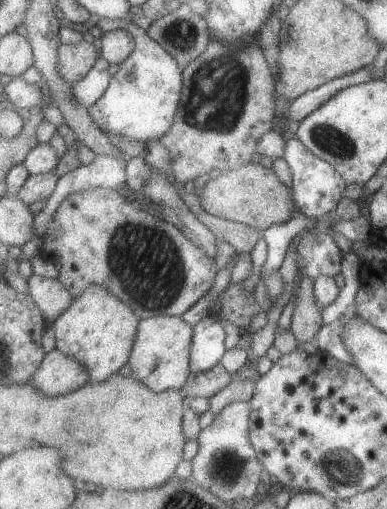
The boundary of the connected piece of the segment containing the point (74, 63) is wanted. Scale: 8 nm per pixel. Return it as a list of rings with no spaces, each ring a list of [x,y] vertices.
[[[85,41],[75,45],[63,44],[60,50],[60,58],[59,70],[65,79],[71,83],[88,77],[97,62],[100,62],[96,44]]]

